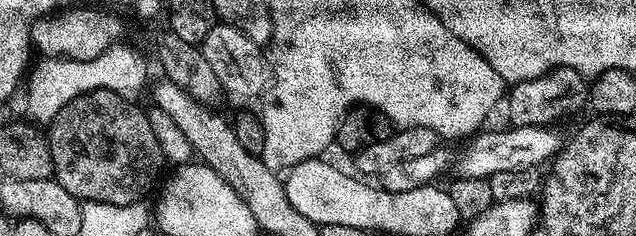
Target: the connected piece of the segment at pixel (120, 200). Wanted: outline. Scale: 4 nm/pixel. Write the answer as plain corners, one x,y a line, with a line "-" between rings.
88,90
52,117
46,133
50,156
54,156
54,177
81,203
134,204
145,197
148,186
161,181
164,153
150,128
148,110
134,103
113,90

